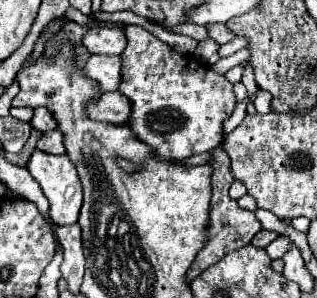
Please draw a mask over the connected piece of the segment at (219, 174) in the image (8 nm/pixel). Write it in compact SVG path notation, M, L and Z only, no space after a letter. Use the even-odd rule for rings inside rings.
M216 147L216 149L212 149L212 155L214 155L214 159L210 161L210 165L214 167L214 175L212 175L212 203L210 203L208 245L198 253L198 257L196 257L190 273L188 273L188 279L194 279L206 267L218 263L226 253L236 251L236 249L248 245L252 241L252 237L262 229L262 223L256 219L256 215L252 211L240 209L238 203L234 199L230 199L230 195L228 195L228 189L230 189L230 185L234 181L232 171L230 171L230 157L228 157L228 153L222 151L220 147Z

